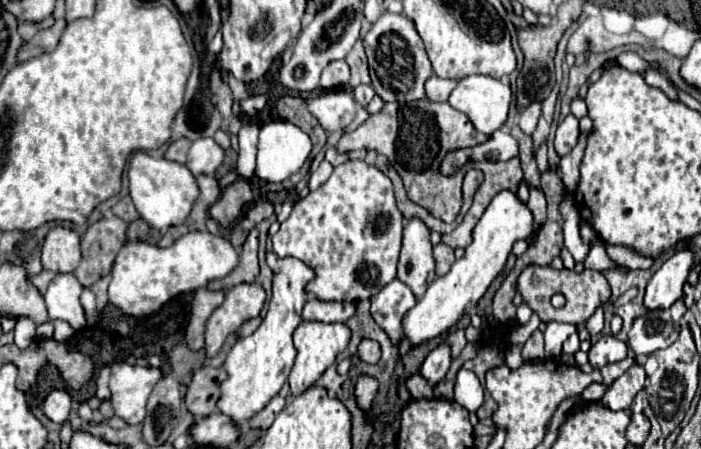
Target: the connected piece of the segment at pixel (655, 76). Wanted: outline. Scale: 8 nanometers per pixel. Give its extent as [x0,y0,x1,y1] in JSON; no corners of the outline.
[642,70,678,100]

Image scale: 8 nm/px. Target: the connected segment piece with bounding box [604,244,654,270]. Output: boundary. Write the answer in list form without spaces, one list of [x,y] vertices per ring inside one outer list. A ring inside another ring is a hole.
[[[606,244],[604,248],[606,248],[608,256],[610,256],[616,264],[620,264],[620,266],[628,266],[628,268],[642,268],[642,270],[646,270],[646,268],[650,268],[650,266],[654,264],[654,258],[650,258],[650,256],[642,256],[642,254],[634,252],[634,250],[632,250],[632,248],[628,248],[628,246]]]

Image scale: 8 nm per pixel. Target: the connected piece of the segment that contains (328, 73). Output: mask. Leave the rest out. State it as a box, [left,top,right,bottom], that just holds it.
[320,60,350,88]

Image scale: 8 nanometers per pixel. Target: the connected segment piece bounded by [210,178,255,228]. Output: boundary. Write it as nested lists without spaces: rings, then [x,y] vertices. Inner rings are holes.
[[[244,178],[232,182],[220,196],[220,200],[210,208],[210,218],[220,222],[220,226],[230,228],[232,222],[242,214],[244,206],[254,200],[252,184]]]

